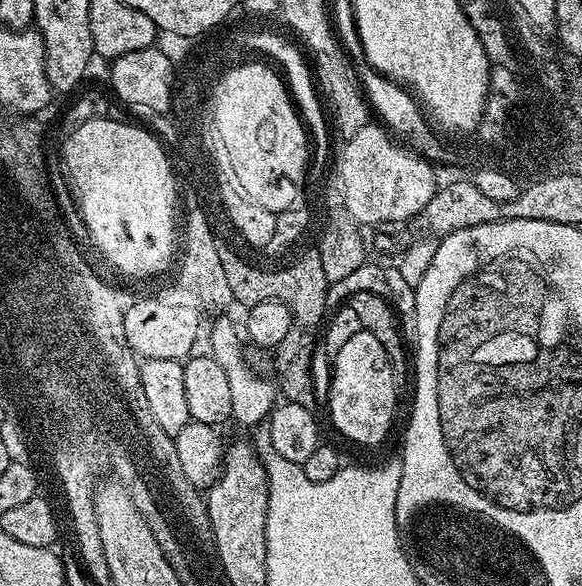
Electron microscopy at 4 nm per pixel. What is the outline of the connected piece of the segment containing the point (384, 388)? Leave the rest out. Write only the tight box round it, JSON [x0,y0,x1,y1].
[329,330,397,446]

